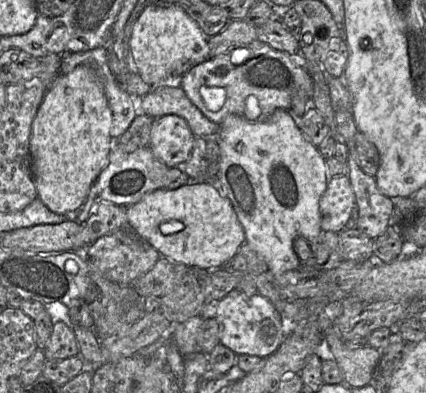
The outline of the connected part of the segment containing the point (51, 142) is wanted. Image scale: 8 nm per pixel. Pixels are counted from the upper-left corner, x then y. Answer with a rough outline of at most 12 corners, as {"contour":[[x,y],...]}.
{"contour":[[92,67],[55,78],[30,137],[37,198],[72,214],[108,164]]}

